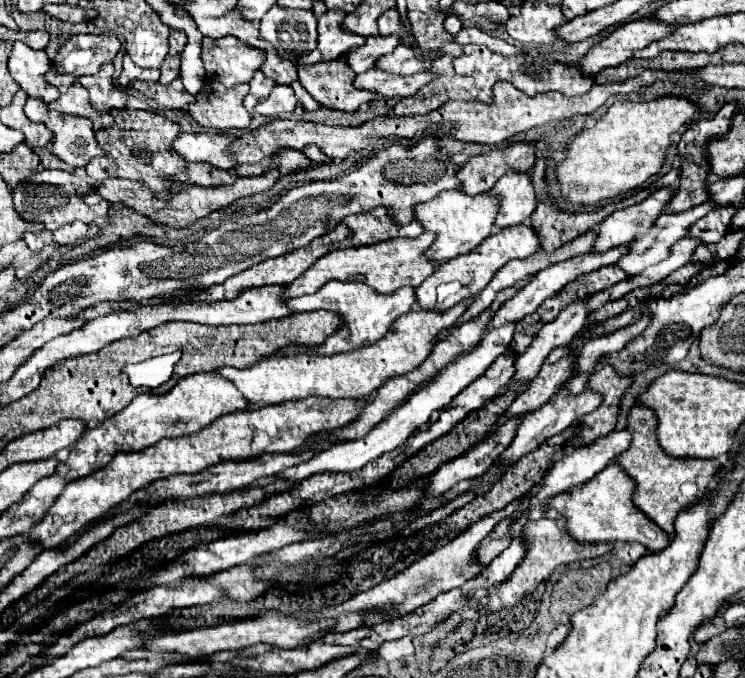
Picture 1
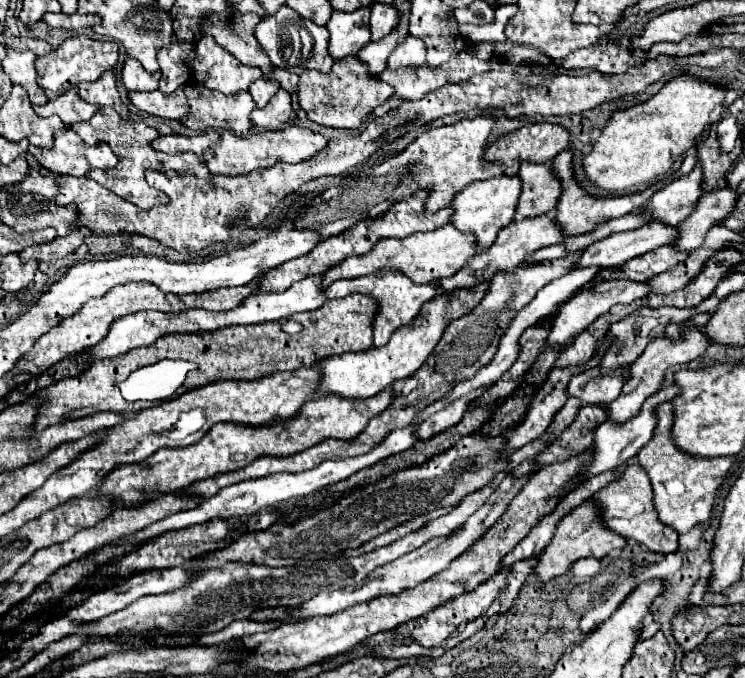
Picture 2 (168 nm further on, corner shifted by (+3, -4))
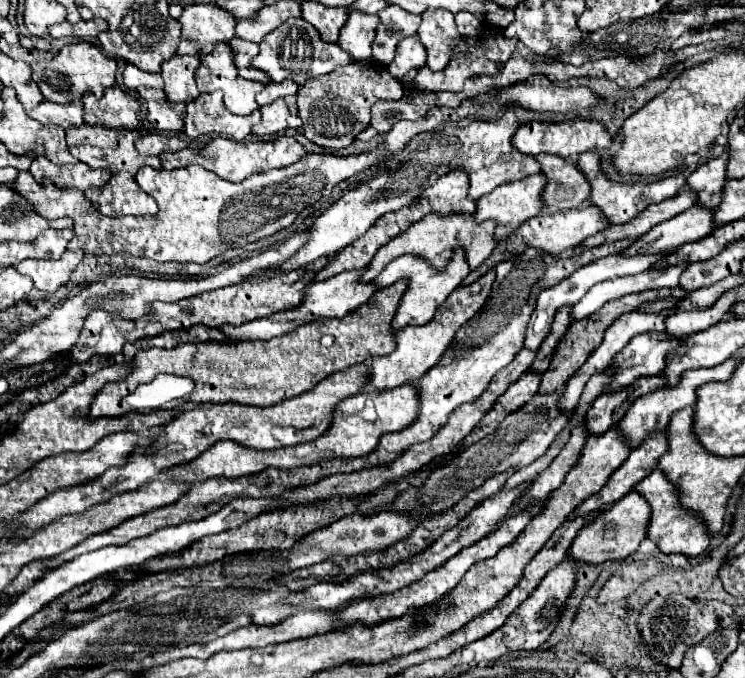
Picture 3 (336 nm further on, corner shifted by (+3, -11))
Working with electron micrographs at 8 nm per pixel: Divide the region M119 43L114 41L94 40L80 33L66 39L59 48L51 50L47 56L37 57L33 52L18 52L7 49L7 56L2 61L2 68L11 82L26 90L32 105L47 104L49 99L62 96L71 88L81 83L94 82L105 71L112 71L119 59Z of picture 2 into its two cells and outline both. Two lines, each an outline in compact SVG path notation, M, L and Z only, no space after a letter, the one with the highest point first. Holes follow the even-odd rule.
M76 33L66 39L59 48L51 50L47 56L36 58L37 83L49 99L58 98L81 83L98 80L105 71L112 71L119 59L119 47L119 43L114 41L94 40Z
M8 48L7 56L2 61L2 68L14 85L19 84L26 90L32 105L43 105L48 103L49 98L37 83L36 58L33 52L18 52Z

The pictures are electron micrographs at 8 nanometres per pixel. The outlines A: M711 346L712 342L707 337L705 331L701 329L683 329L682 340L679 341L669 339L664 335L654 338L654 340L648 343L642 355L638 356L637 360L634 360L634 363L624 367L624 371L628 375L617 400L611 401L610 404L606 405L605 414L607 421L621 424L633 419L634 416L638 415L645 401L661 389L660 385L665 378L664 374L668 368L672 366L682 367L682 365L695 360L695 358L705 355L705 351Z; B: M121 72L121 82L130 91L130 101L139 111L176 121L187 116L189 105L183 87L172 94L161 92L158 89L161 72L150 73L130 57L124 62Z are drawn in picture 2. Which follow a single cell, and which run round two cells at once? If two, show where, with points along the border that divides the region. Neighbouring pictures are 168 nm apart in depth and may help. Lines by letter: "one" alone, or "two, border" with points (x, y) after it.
A: one
B: two, border (157, 89), (143, 91), (130, 91)

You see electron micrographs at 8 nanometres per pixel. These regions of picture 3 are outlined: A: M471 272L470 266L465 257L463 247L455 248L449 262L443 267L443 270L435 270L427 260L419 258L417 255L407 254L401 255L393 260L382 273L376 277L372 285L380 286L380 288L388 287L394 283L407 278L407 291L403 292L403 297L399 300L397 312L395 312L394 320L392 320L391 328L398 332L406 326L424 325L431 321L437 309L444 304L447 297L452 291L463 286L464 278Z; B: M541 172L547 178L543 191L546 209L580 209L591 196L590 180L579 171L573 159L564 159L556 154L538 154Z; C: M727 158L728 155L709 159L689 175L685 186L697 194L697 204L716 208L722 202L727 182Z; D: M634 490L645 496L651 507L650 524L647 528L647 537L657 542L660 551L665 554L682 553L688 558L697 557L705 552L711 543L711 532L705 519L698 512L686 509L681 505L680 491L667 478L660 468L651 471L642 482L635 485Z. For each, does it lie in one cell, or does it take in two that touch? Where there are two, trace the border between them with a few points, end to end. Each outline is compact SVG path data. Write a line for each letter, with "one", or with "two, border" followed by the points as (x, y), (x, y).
A: one
B: one
C: one
D: one

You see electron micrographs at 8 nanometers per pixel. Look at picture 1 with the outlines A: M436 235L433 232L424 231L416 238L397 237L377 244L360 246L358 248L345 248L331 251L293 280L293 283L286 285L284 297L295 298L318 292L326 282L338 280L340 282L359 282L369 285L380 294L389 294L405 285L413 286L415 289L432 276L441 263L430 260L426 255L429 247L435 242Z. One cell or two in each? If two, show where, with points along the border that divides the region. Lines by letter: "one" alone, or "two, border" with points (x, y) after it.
A: one

